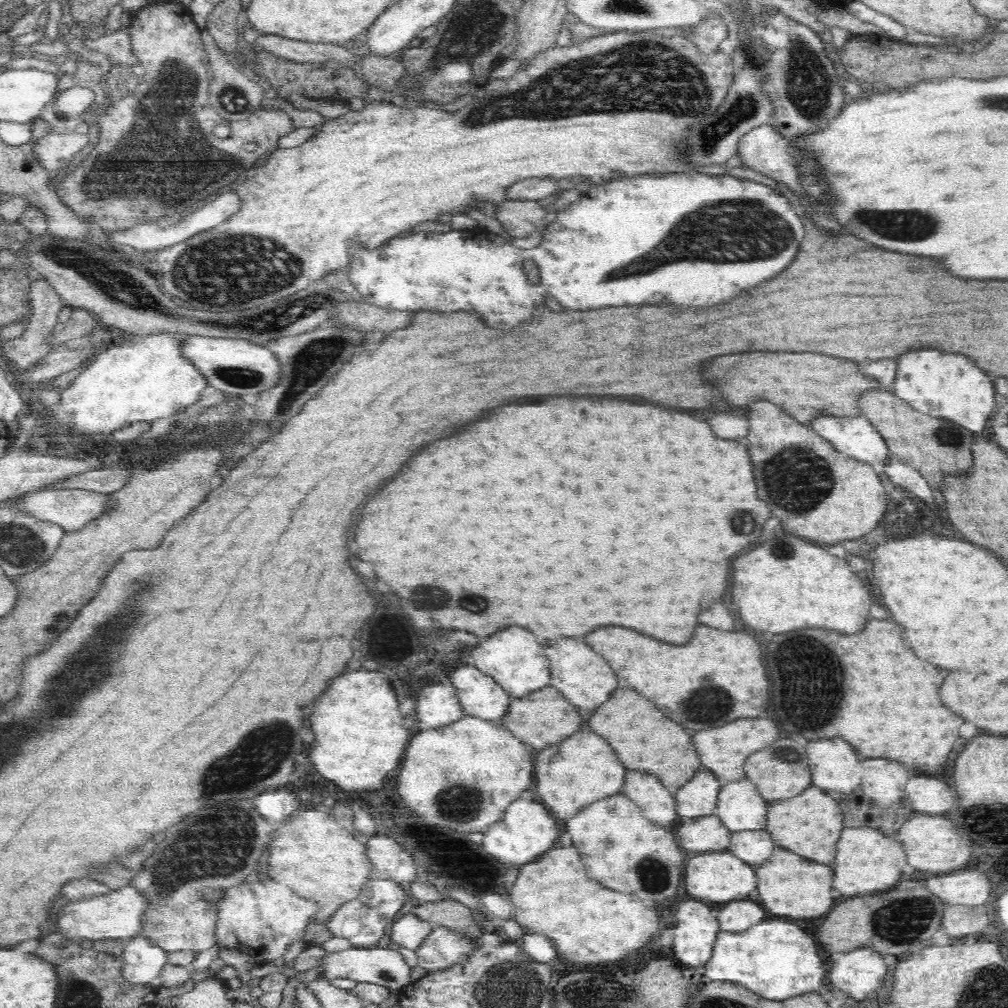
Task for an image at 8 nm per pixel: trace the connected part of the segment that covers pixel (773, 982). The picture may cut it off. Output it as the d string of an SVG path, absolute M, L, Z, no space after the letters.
M764 920L748 928L748 932L720 930L712 958L706 964L706 976L713 981L741 984L766 1000L818 992L822 984L828 984L816 942L788 920Z

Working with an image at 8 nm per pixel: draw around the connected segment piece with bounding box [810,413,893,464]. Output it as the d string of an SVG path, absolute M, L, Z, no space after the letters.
M822 413L810 421L816 434L830 440L838 452L866 464L892 462L886 441L878 430L862 416L856 418L837 418Z

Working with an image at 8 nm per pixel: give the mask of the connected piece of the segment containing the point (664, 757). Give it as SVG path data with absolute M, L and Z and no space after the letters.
M630 687L614 690L612 698L600 704L585 727L608 740L608 744L614 748L616 756L628 770L646 770L654 774L673 793L703 767L684 728L668 720L650 700Z

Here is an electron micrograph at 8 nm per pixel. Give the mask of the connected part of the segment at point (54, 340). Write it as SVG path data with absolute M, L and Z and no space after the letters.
M73 308L71 317L65 323L58 323L53 329L49 346L52 350L63 346L68 340L90 336L90 332L98 324L98 317L92 311Z

